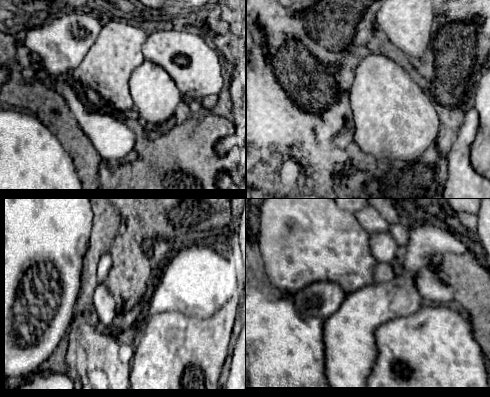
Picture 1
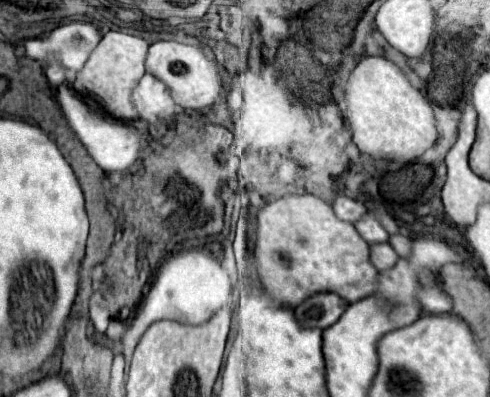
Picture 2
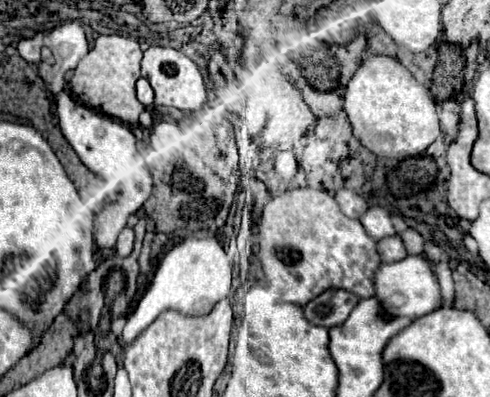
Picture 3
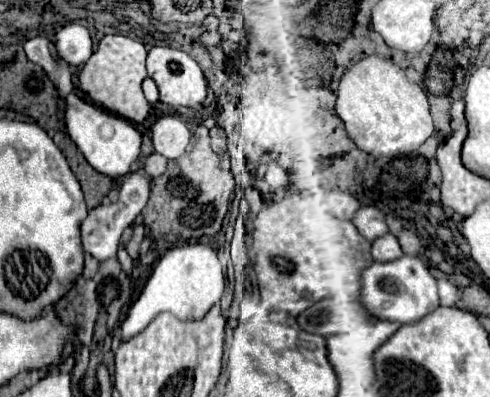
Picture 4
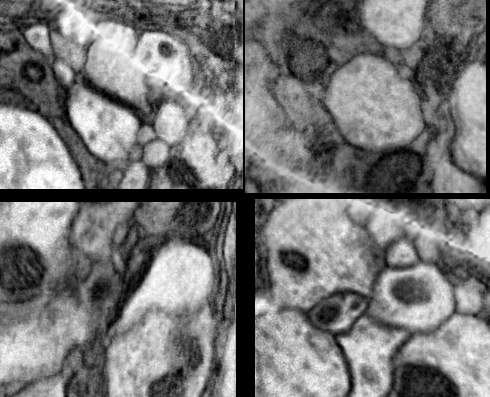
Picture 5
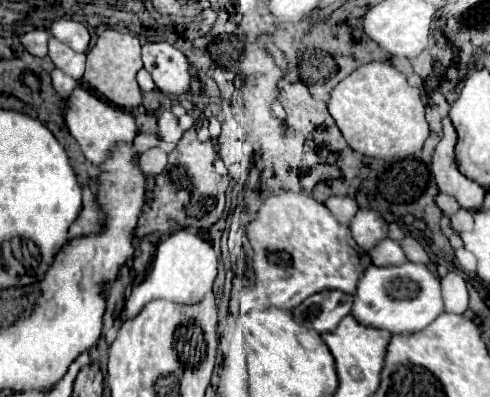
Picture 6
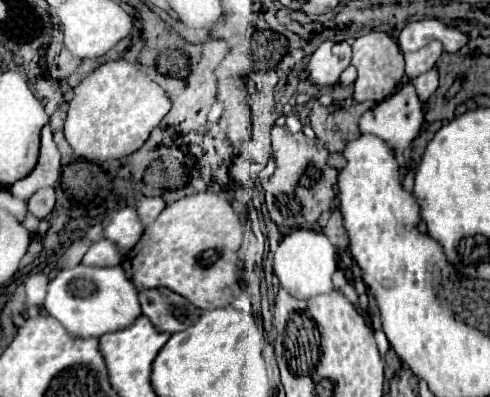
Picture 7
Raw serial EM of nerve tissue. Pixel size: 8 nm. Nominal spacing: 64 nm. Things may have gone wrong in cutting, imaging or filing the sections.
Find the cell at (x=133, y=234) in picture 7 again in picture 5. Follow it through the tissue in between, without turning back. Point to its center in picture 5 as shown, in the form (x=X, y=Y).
(x=385, y=226)

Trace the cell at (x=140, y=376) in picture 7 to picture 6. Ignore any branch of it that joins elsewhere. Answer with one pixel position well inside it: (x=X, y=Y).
(x=359, y=351)

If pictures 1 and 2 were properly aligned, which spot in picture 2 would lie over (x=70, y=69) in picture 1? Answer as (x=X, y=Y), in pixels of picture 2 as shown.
(x=70, y=79)

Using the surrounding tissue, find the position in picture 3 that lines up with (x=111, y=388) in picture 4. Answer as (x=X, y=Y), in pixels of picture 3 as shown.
(x=116, y=379)

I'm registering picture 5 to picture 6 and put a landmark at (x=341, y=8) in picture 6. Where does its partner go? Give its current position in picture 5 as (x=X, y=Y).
(x=332, y=0)

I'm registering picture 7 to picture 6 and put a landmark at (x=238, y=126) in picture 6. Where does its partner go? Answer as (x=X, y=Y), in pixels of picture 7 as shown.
(x=251, y=126)

